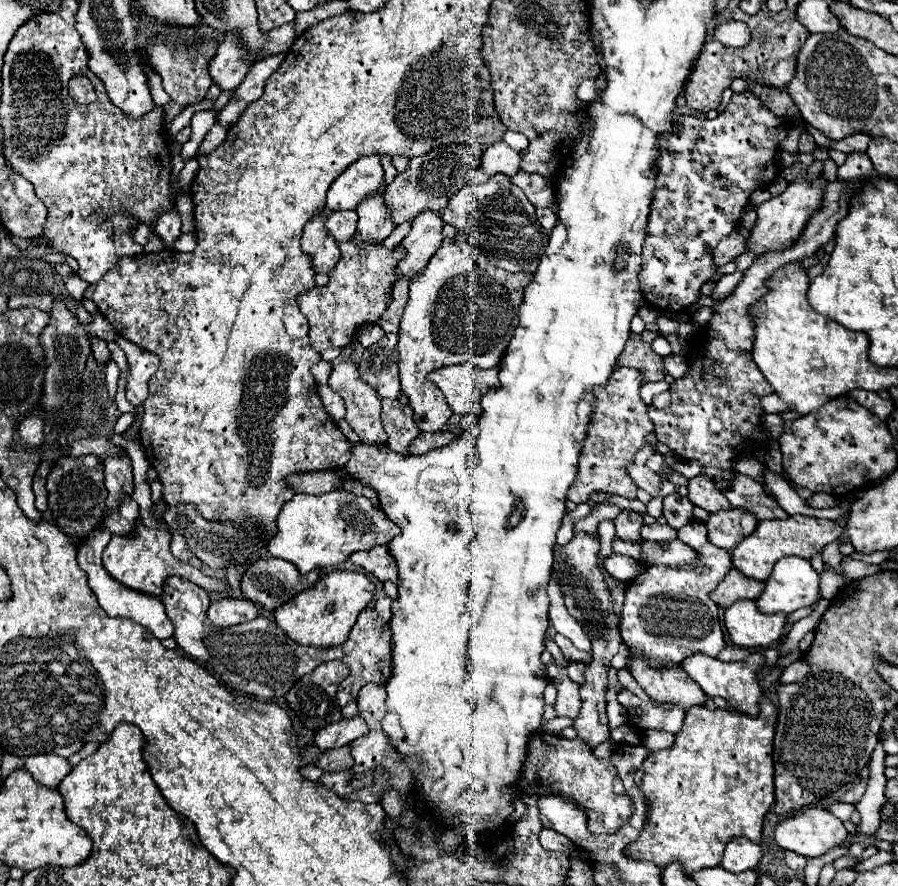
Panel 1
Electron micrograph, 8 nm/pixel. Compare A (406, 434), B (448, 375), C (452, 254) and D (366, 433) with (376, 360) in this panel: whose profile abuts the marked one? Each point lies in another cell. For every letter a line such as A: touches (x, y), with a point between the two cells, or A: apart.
A: touches (390, 397)
B: apart
C: touches (397, 364)
D: touches (367, 382)

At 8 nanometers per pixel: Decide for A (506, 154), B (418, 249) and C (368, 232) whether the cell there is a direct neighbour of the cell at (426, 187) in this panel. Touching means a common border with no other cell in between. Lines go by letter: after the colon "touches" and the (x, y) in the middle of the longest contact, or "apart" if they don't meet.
A: touches (481, 157)
B: touches (427, 209)
C: touches (387, 207)

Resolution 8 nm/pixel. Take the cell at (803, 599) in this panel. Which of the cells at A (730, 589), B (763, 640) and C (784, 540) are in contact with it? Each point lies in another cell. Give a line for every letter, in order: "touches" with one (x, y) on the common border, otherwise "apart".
A: touches (762, 592)
B: touches (768, 613)
C: touches (783, 557)

